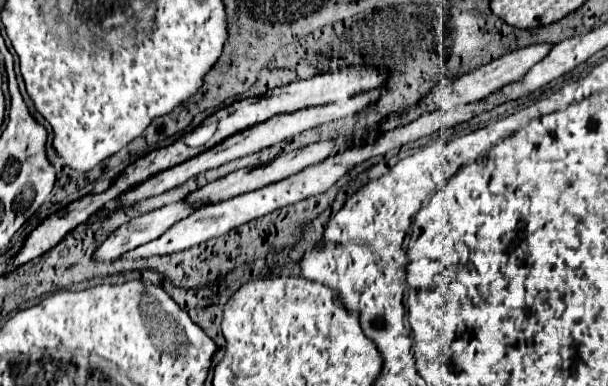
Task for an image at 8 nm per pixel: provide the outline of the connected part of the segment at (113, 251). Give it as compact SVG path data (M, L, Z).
M184 201L170 203L166 207L154 209L146 215L140 215L136 219L130 219L128 223L120 225L98 249L96 259L100 261L116 261L122 253L140 247L152 239L158 239L170 225L176 221L188 217L196 207L186 205Z

